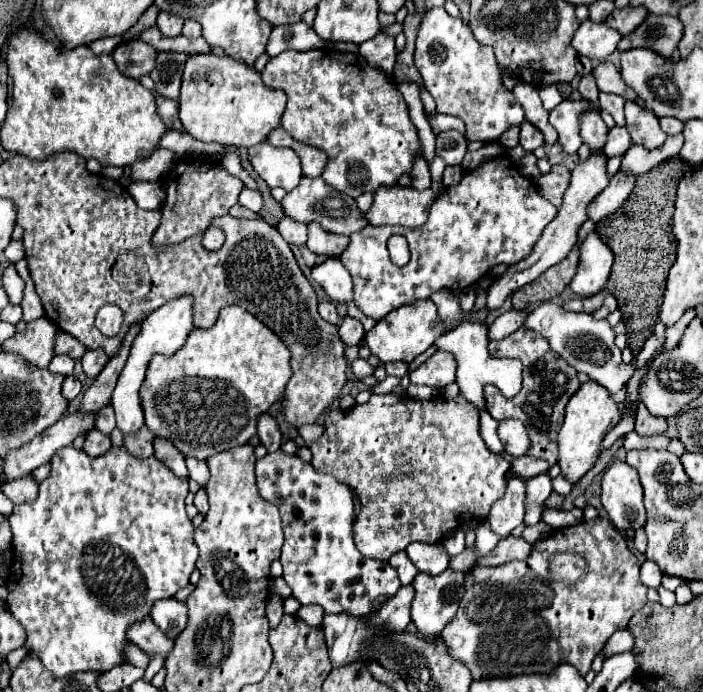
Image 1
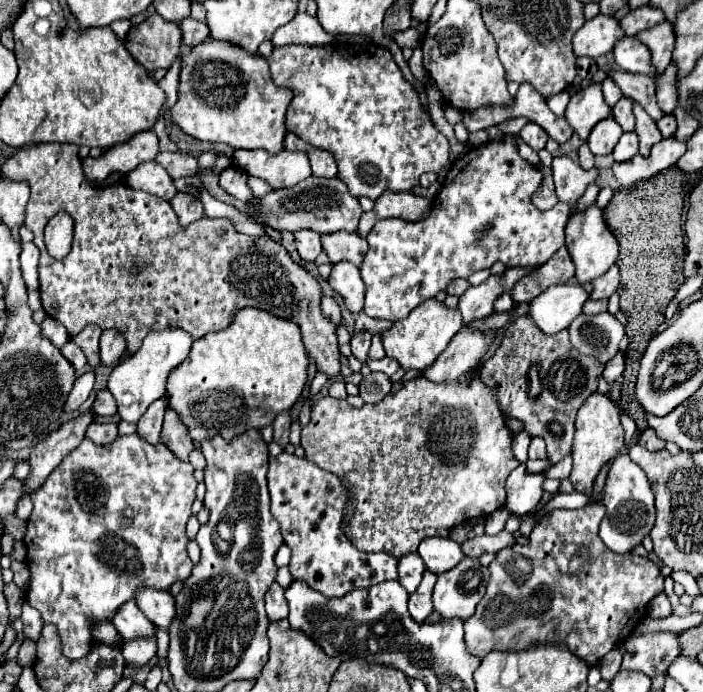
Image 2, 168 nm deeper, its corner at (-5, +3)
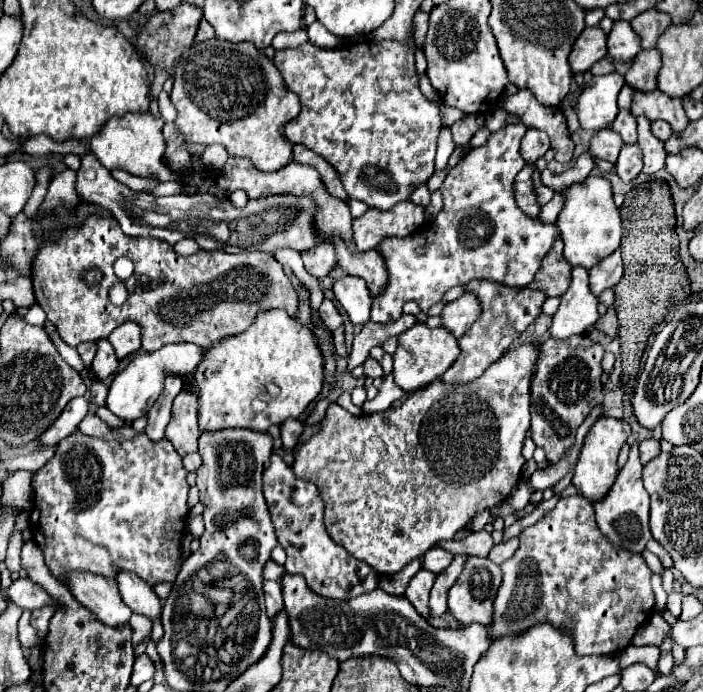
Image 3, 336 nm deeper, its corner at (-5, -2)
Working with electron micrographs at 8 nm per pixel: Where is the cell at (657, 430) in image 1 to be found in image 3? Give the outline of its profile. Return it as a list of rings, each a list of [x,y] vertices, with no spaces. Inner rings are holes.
[[[643,440],[641,446],[639,446],[639,458],[641,458],[641,464],[647,464],[649,460],[653,460],[657,454],[659,454],[659,440]]]

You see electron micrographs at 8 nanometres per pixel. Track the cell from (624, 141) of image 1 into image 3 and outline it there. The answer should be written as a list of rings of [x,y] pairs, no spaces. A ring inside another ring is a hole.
[[[627,144],[621,148],[619,160],[615,164],[615,172],[623,182],[631,182],[635,176],[641,174],[643,168],[643,158],[641,158],[641,150],[637,144]]]

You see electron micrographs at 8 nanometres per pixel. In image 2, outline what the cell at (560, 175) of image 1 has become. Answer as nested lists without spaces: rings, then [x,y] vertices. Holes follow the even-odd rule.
[[[547,177],[543,179],[543,183],[539,185],[539,189],[535,191],[533,195],[533,203],[539,207],[539,209],[551,209],[553,205],[559,203],[557,195],[555,195],[555,185],[553,185],[553,179]]]

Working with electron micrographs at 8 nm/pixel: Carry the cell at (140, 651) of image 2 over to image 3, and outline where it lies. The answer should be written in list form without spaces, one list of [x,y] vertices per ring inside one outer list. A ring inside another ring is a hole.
[[[133,614],[129,620],[131,628],[133,628],[133,646],[141,644],[149,634],[151,634],[151,620],[145,616],[137,616]]]

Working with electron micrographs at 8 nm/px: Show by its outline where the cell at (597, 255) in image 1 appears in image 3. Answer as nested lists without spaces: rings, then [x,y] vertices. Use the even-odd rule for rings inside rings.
[[[587,176],[583,182],[565,188],[563,196],[565,204],[557,216],[557,226],[565,244],[565,260],[571,266],[583,266],[589,270],[619,248],[621,216],[613,202],[611,184],[603,176]]]

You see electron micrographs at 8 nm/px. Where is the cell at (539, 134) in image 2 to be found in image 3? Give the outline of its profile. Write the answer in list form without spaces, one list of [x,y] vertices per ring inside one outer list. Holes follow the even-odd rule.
[[[527,130],[527,136],[521,140],[523,160],[535,164],[547,150],[549,150],[549,136],[541,130]]]

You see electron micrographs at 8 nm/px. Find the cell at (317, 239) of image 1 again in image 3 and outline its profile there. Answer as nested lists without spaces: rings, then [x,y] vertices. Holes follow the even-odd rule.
[[[333,240],[337,248],[337,258],[339,266],[353,276],[359,276],[367,282],[367,288],[371,290],[373,296],[385,288],[385,260],[381,260],[381,254],[377,250],[369,252],[349,252],[345,242]]]

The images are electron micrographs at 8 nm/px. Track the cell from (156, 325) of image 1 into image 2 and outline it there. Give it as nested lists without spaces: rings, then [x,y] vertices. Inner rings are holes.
[[[165,327],[163,331],[151,331],[137,353],[119,361],[109,377],[109,391],[117,399],[119,415],[127,423],[137,423],[147,407],[165,395],[165,381],[173,367],[181,365],[189,355],[193,337],[183,327]]]

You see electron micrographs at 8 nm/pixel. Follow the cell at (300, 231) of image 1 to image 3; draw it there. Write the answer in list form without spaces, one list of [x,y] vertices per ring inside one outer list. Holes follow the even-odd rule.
[[[319,242],[311,250],[301,254],[305,270],[315,278],[325,278],[333,268],[337,268],[337,254],[331,242]]]

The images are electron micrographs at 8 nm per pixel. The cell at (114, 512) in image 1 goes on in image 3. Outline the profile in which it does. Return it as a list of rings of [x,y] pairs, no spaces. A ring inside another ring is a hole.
[[[79,430],[73,432],[71,436],[67,436],[65,440],[61,440],[61,444],[57,446],[55,454],[47,460],[47,464],[33,474],[33,490],[35,490],[35,498],[33,498],[33,510],[31,510],[31,518],[29,518],[29,526],[33,532],[33,540],[35,544],[39,544],[39,548],[45,554],[45,564],[49,568],[49,572],[53,576],[57,576],[61,580],[61,576],[73,568],[79,570],[87,570],[93,574],[101,574],[107,578],[115,578],[115,572],[119,568],[127,568],[129,572],[135,572],[139,578],[143,578],[149,586],[159,584],[159,582],[173,582],[175,576],[179,574],[179,558],[181,558],[181,536],[185,532],[185,516],[187,516],[187,496],[189,496],[189,484],[185,480],[187,470],[183,468],[183,460],[177,454],[177,450],[173,448],[173,444],[167,438],[161,440],[151,440],[147,434],[139,434],[133,440],[125,440],[125,442],[115,442],[115,440],[101,440],[101,438],[93,438],[93,436],[85,436]]]

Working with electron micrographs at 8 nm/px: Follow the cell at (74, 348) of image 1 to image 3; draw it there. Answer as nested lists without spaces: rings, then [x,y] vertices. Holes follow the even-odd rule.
[[[107,338],[97,340],[97,354],[93,360],[93,372],[97,378],[107,380],[111,374],[115,374],[119,368],[119,358],[113,352],[113,346]]]

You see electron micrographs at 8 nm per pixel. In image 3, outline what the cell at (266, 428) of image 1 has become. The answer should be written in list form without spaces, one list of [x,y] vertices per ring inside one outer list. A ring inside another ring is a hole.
[[[289,418],[289,420],[283,422],[283,426],[281,426],[281,440],[283,440],[283,448],[287,452],[291,452],[293,446],[299,442],[299,438],[303,434],[303,428],[305,428],[303,422],[299,422],[295,418]]]

